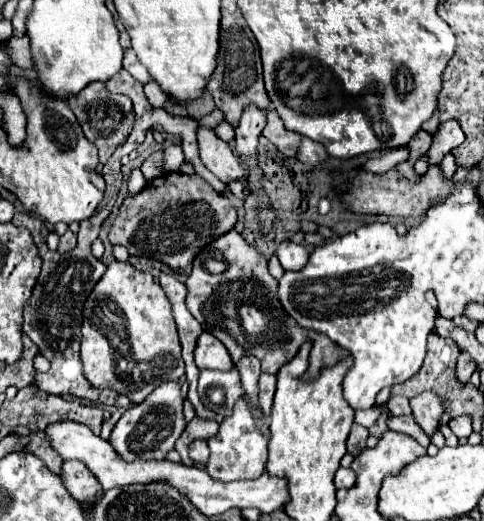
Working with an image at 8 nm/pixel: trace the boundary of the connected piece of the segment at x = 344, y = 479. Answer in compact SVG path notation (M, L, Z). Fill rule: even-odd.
M339 468L335 472L335 486L337 488L347 488L347 486L353 486L355 482L355 472L351 468Z

